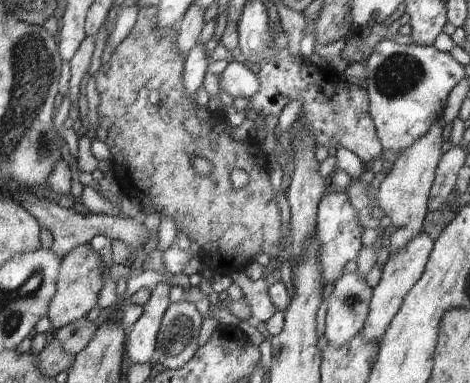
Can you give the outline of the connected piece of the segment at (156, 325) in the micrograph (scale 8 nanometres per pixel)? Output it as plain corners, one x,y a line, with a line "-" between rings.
162,281
151,290
151,299
143,306
143,315
135,323
133,331
127,335
125,354
133,365
152,363
157,347
157,335
170,305
171,285

